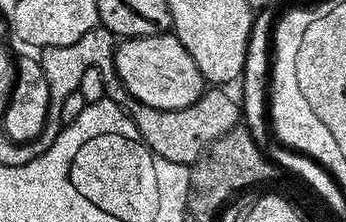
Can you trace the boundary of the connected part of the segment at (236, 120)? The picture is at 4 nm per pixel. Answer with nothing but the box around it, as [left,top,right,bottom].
[38,28,242,167]

